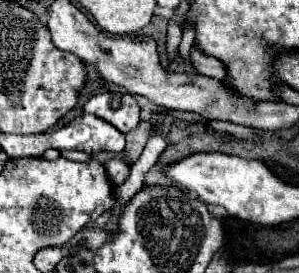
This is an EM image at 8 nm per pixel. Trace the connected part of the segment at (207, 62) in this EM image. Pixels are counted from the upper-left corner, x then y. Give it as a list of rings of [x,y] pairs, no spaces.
[[[192,48],[190,53],[190,62],[195,71],[204,76],[224,80],[226,75],[224,65],[214,57],[201,54],[197,50]]]

